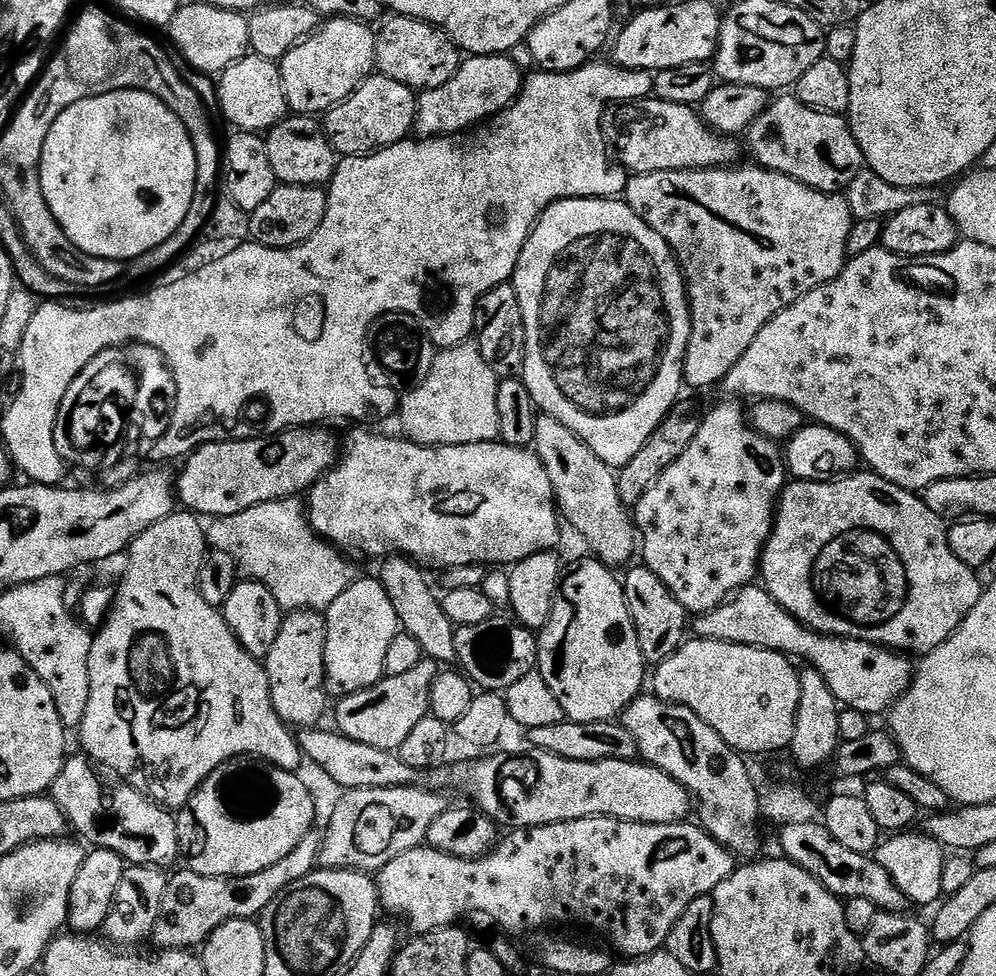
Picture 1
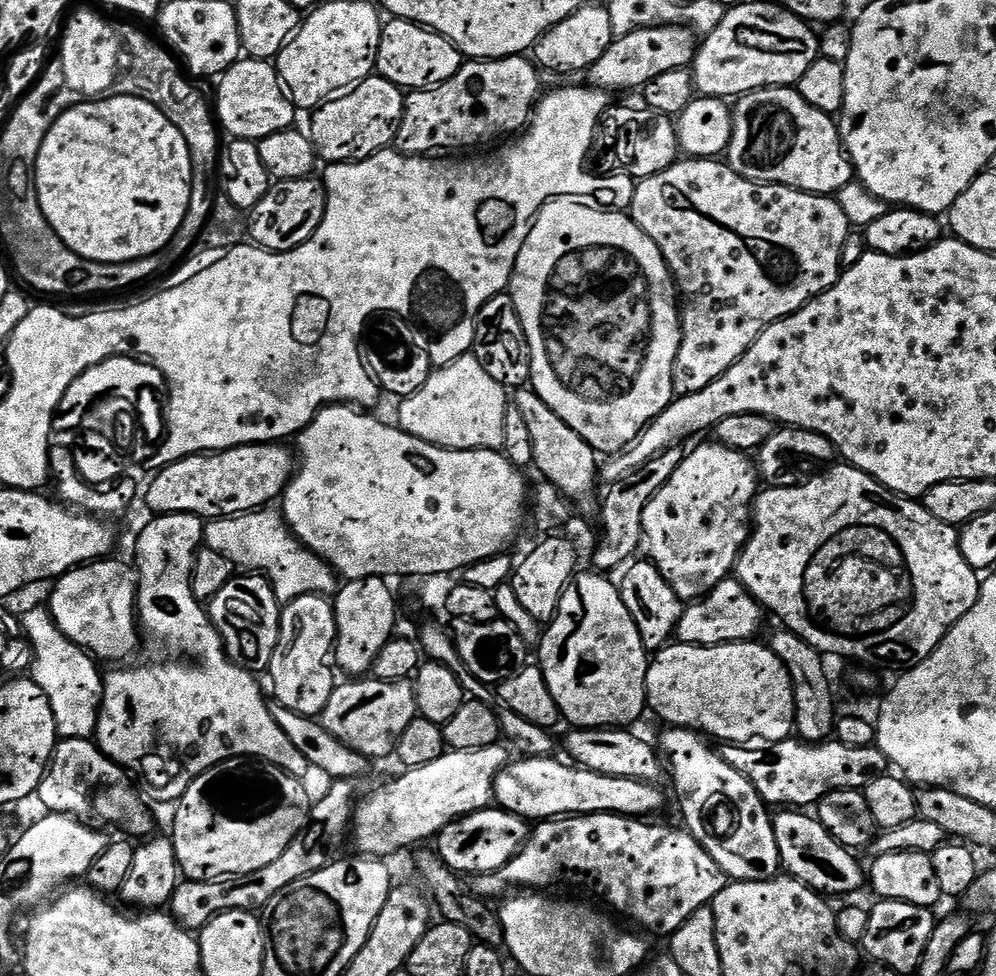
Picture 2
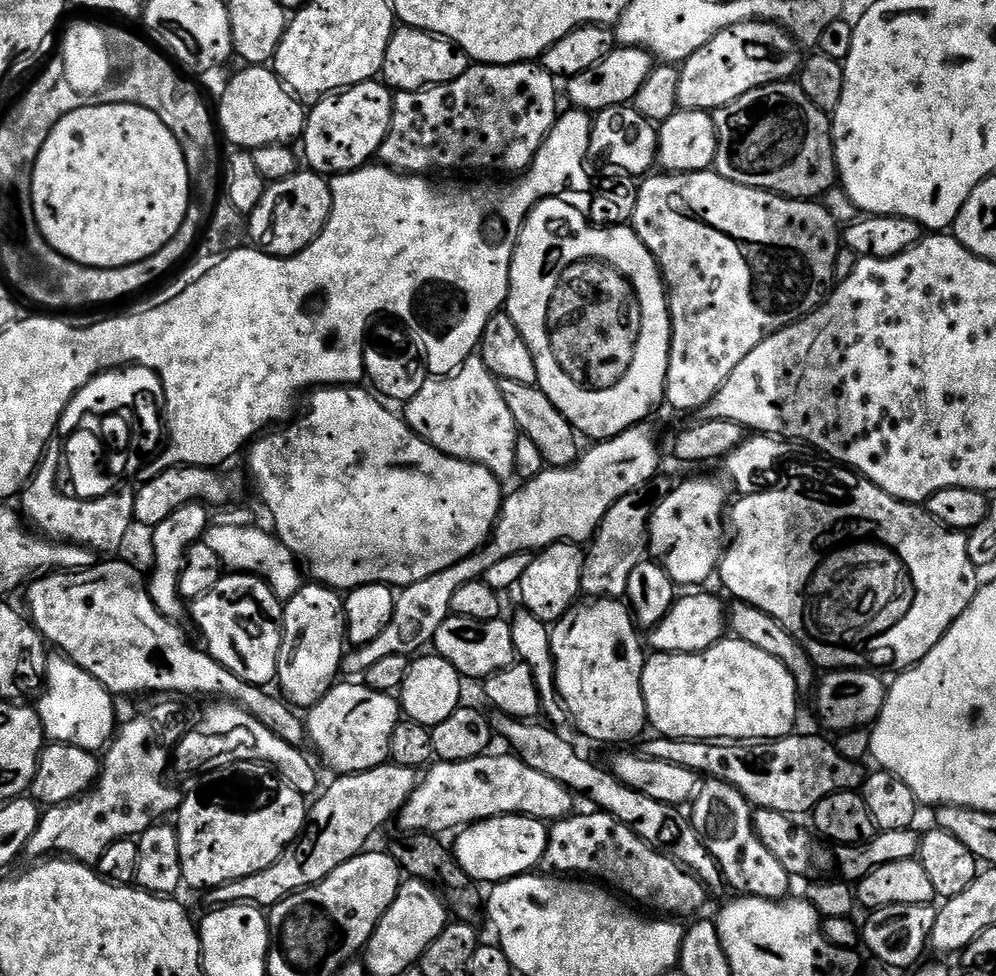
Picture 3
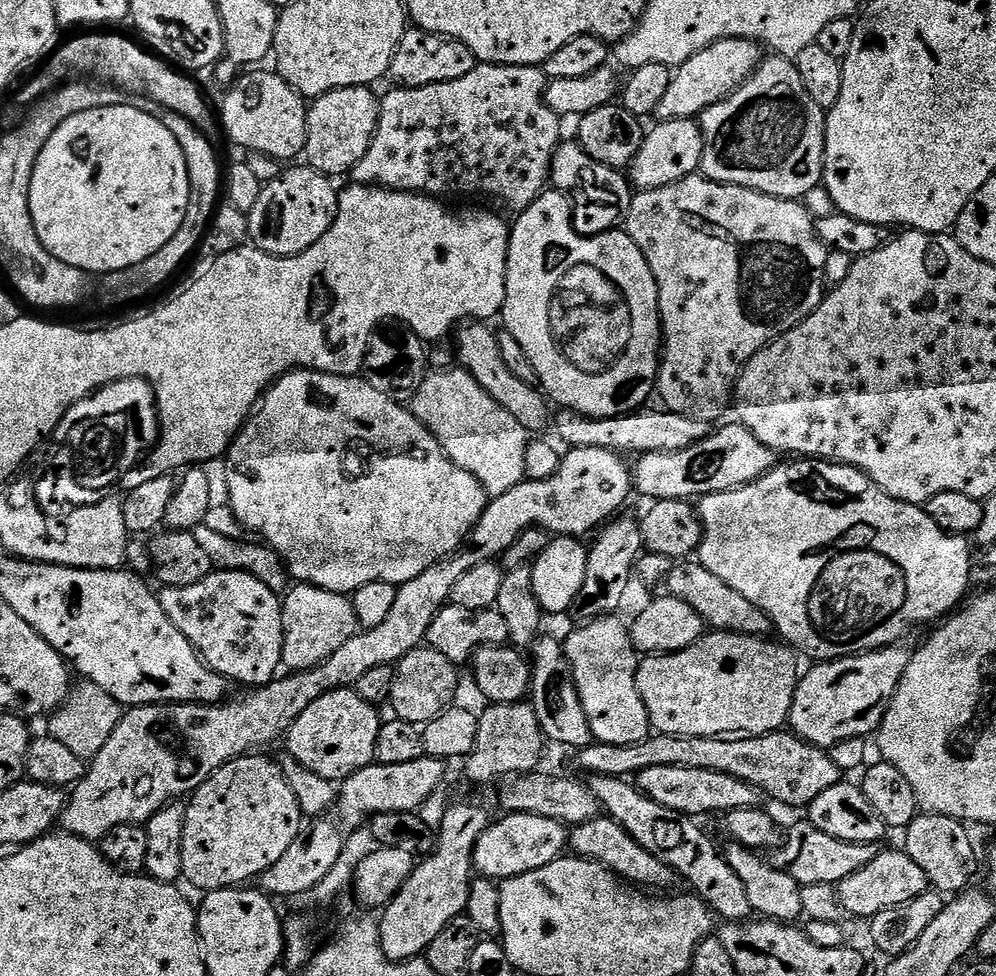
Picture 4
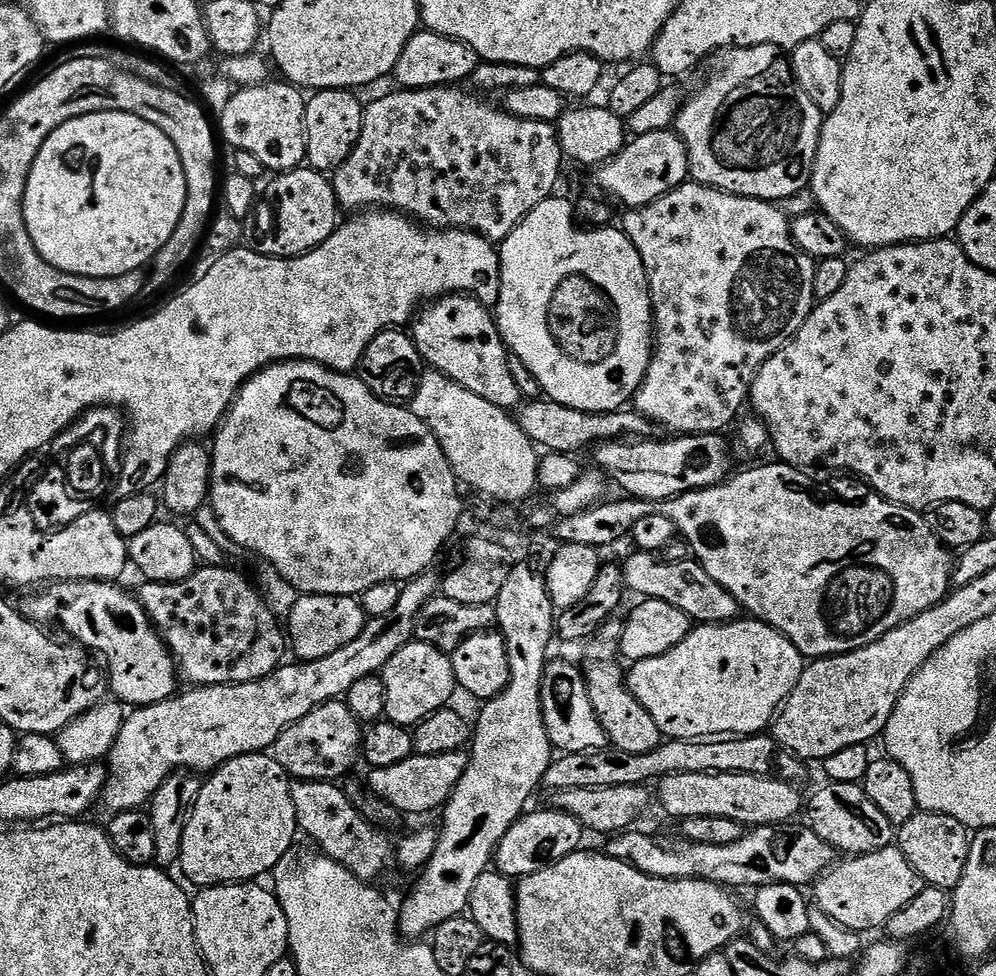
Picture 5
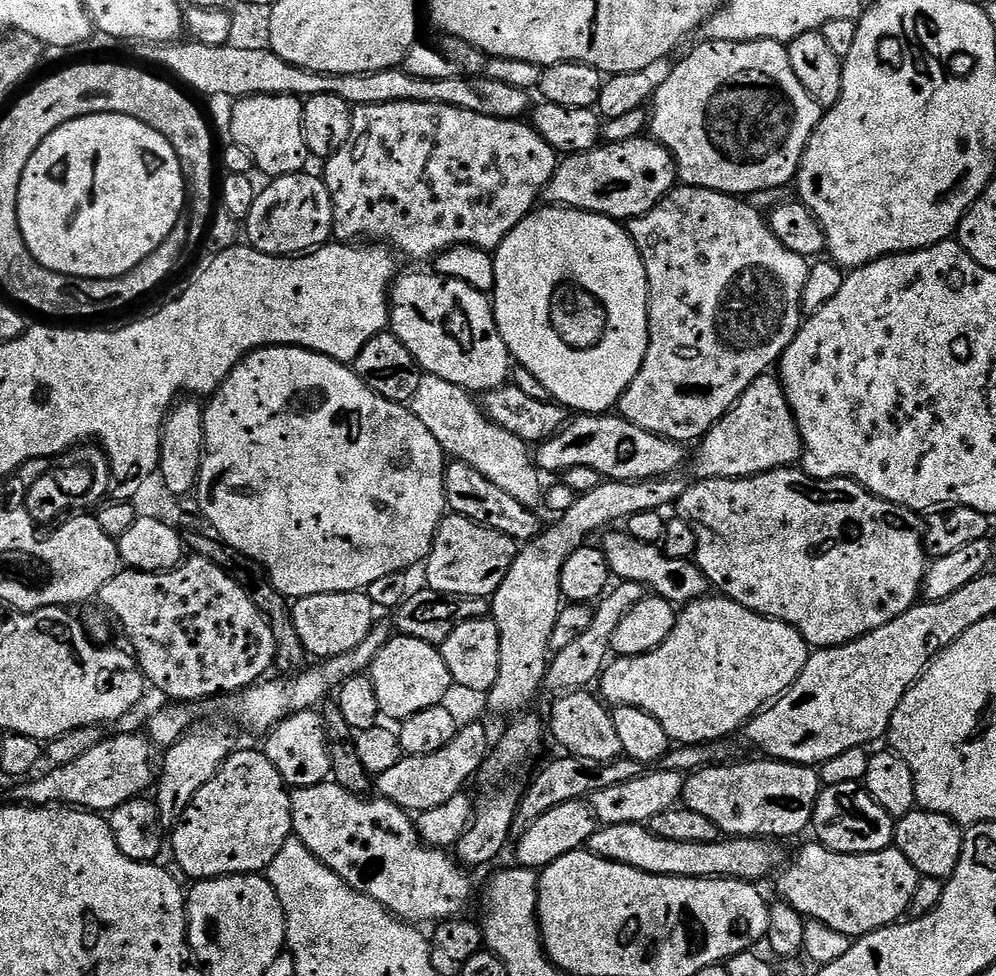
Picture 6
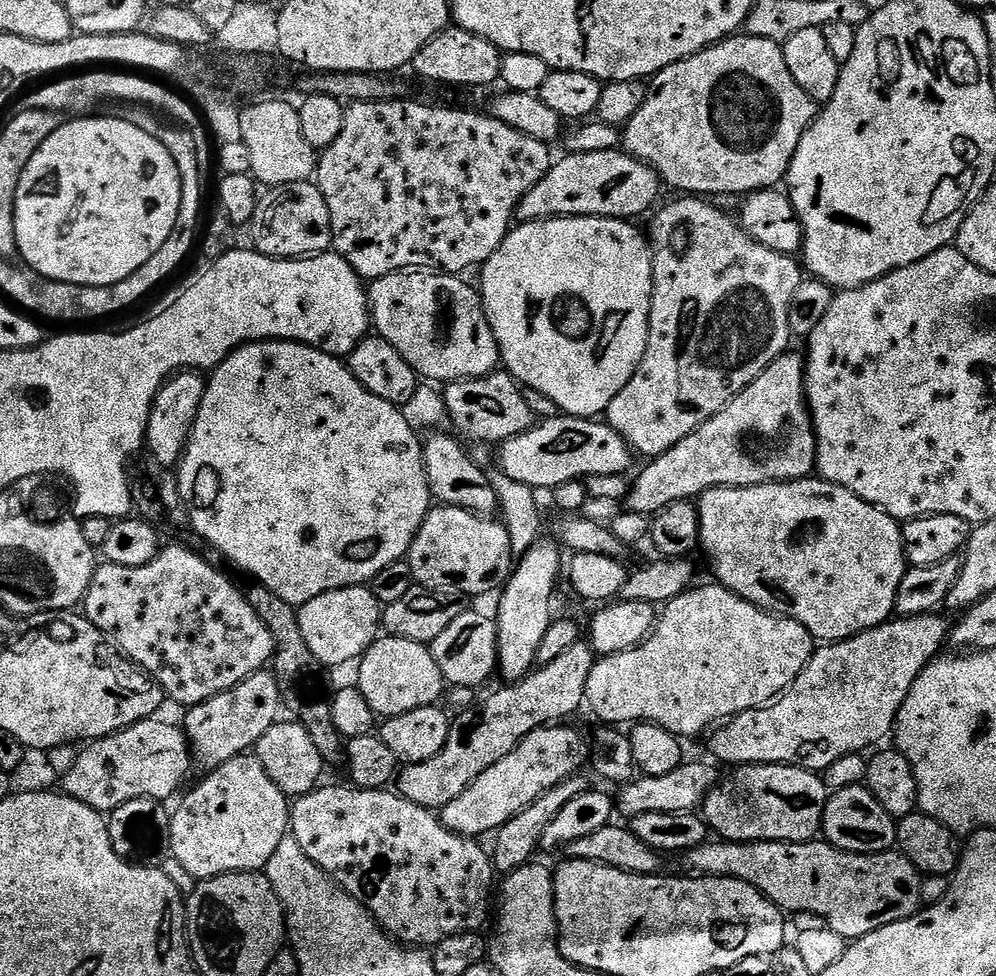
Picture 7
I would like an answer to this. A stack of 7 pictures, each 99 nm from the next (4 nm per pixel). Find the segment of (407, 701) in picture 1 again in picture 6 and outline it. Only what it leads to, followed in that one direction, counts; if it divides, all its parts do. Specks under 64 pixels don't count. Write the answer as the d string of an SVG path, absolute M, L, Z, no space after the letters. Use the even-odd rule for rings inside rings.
M319 711L293 712L291 716L287 716L284 721L267 733L263 740L264 756L270 758L270 762L274 762L274 770L278 770L278 774L282 774L285 785L289 789L309 788L315 784L325 783L331 777L332 752L328 748L328 729L322 723L322 716Z

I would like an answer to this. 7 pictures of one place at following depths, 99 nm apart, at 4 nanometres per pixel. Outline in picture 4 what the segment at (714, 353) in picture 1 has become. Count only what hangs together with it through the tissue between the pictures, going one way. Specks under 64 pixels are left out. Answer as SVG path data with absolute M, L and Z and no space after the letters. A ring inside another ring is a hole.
M703 175L688 176L677 184L640 190L633 195L632 205L628 211L626 221L628 237L636 243L638 250L646 258L650 270L654 274L654 282L658 286L658 302L660 303L660 327L662 329L662 359L660 370L656 378L655 391L660 392L659 403L669 412L677 412L690 418L698 418L709 422L729 411L734 400L736 382L740 378L744 367L754 359L758 353L778 339L782 334L798 326L818 307L826 295L824 271L829 249L816 236L816 220L808 213L803 203L798 200L783 200L770 194L755 192L742 186L733 184L719 184L705 178Z

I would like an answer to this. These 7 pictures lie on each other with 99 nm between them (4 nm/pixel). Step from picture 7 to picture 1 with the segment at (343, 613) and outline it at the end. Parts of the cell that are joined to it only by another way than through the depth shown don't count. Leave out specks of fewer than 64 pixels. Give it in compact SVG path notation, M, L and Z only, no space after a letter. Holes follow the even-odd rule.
M290 612L281 619L278 638L274 638L274 646L270 646L270 654L263 661L270 682L270 702L280 721L293 729L315 728L323 721L324 711L329 711L330 697L324 687L325 642L321 613Z

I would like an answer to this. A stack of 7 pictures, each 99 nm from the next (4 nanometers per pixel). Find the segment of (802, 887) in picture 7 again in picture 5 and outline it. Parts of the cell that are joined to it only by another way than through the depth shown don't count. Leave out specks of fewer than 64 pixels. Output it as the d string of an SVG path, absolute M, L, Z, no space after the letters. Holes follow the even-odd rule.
M889 846L877 852L867 852L864 856L841 859L823 872L815 881L815 907L820 908L834 922L842 922L850 930L867 934L871 928L883 929L906 902L918 898L922 887L920 875L906 862L899 847Z

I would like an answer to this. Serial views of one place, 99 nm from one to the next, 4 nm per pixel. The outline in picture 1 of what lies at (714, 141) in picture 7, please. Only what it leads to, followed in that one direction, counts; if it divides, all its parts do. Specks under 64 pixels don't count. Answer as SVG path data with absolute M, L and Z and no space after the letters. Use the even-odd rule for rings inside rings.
M784 94L781 100L773 99L765 112L753 122L748 128L746 133L746 139L748 139L748 148L746 144L746 152L753 156L755 163L759 165L759 167L765 168L766 170L770 170L771 172L781 172L782 174L786 174L790 178L794 178L798 182L802 182L806 186L810 186L814 190L818 190L819 192L830 192L833 194L839 193L841 190L844 190L848 187L848 184L852 183L854 178L858 177L860 171L866 168L864 163L864 155L862 154L862 150L858 146L858 142L854 138L854 134L852 133L852 128L848 125L847 119L844 116L835 116L834 114L826 114L825 112L819 112L818 110L814 110L810 106L806 106L800 100L796 99L795 95L792 94Z

